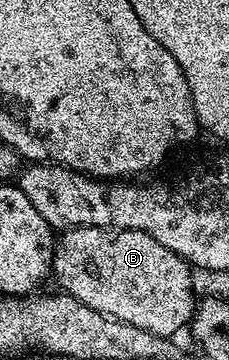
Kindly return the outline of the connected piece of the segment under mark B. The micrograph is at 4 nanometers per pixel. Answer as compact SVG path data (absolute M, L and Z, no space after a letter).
M75 226L66 230L56 239L53 248L52 277L62 291L73 295L75 300L95 308L95 312L106 314L109 318L135 324L152 334L173 338L181 329L188 327L193 320L198 299L193 298L193 274L188 262L171 248L163 248L155 236L138 230L115 230L103 226Z

